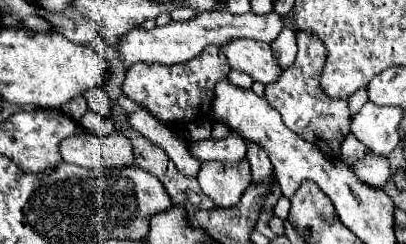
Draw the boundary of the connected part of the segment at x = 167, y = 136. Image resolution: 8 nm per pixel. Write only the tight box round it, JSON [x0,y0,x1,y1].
[130,110,200,176]

